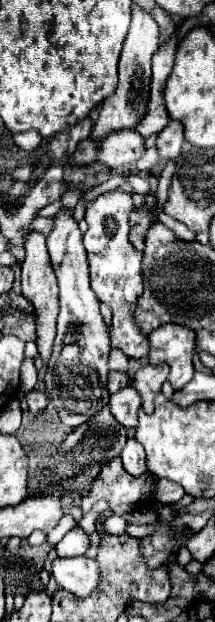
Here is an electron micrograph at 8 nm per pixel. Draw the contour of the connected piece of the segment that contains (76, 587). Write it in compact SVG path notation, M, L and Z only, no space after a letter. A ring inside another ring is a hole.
M86 556L56 558L52 562L52 576L56 584L78 598L86 598L98 590L102 574L96 560Z

